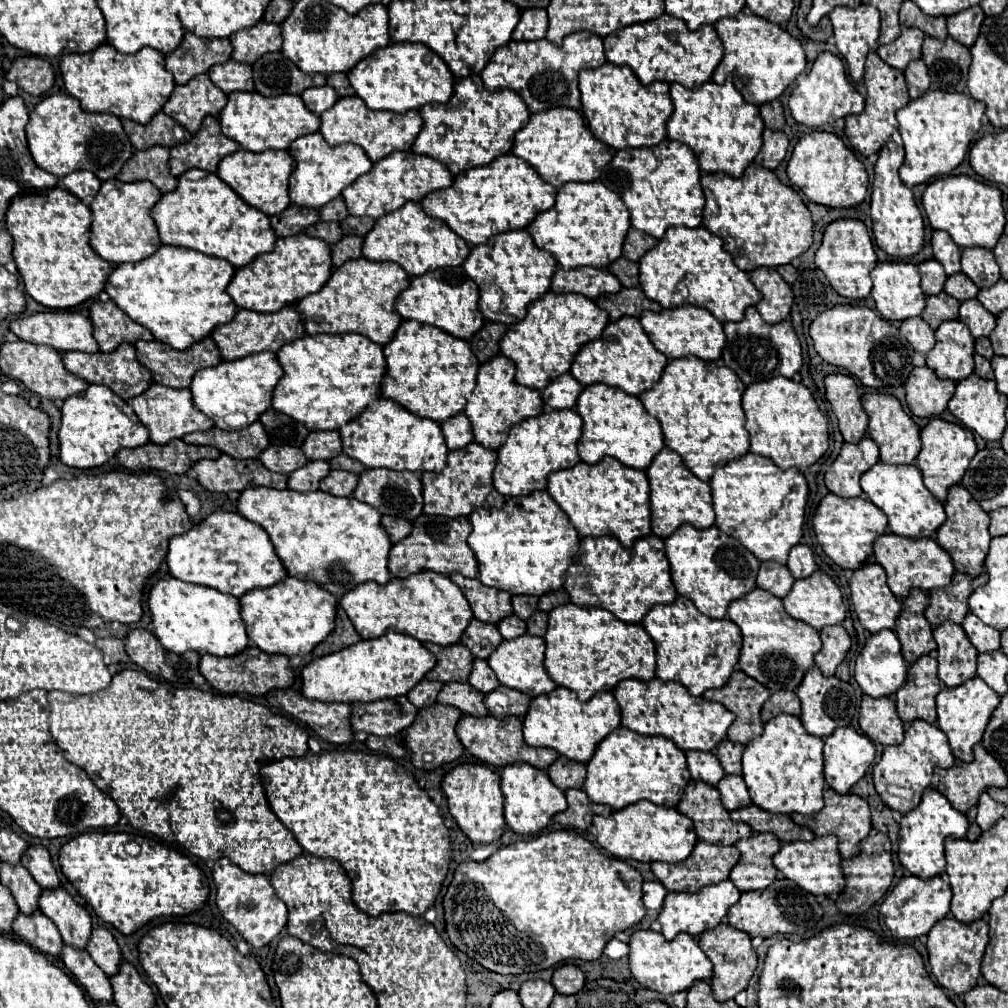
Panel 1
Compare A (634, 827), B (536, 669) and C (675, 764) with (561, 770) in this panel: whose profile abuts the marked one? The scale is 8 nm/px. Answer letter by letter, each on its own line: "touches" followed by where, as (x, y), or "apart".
A: apart
B: apart
C: touches (586, 776)

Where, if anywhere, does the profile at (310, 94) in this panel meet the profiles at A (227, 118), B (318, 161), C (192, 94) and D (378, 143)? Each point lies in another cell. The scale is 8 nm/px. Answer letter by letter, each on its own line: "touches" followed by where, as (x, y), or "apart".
A: touches (308, 107)
B: apart
C: apart
D: touches (331, 107)

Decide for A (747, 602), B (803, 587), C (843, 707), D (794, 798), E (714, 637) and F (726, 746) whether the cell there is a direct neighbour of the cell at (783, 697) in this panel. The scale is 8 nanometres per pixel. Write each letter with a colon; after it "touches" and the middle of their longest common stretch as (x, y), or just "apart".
A: touches (783, 689)
B: apart
C: touches (800, 702)
D: touches (783, 713)
E: apart
F: apart

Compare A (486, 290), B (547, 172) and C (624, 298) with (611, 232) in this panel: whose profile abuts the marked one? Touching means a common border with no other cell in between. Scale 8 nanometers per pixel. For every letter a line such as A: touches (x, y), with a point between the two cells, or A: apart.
A: touches (542, 249)
B: touches (578, 181)
C: apart

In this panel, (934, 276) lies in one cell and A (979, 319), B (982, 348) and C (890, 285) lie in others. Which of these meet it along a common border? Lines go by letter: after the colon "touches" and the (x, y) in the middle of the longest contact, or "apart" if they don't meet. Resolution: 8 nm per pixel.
A: apart
B: apart
C: touches (919, 282)

